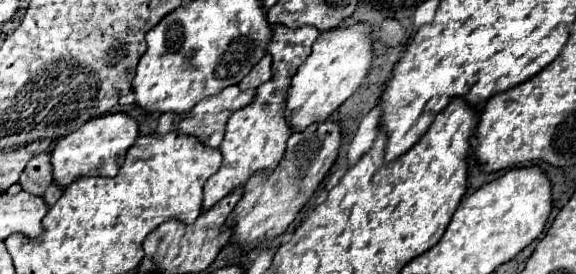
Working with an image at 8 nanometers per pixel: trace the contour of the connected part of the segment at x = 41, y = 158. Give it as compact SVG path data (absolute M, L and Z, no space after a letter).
M39 153L37 157L33 157L27 163L27 169L21 173L21 187L33 195L43 195L43 191L49 187L49 183L53 181L51 175L51 163L49 163L49 155L47 153Z

